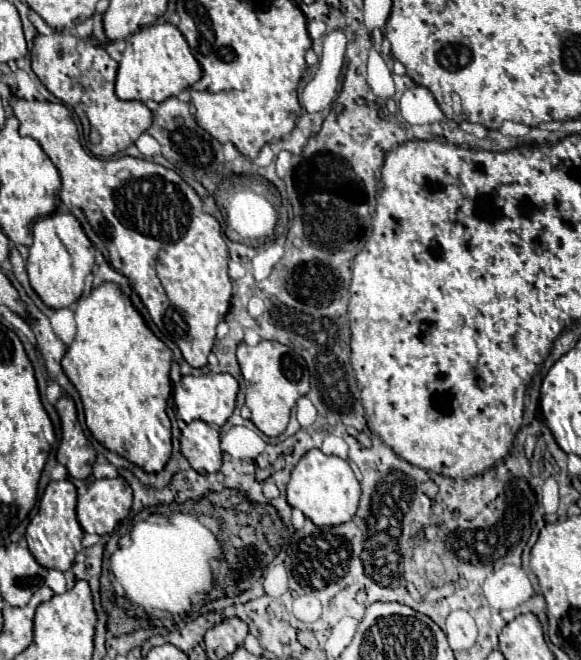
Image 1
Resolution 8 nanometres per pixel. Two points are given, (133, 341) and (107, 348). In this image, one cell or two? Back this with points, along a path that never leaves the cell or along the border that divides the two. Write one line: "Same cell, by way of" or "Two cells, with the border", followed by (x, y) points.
Same cell, by way of (132, 338)

